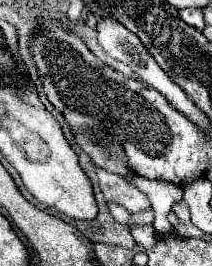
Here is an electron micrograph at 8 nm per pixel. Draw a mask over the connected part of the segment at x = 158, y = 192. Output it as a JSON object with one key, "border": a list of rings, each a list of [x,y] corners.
{"border":[[[130,173],[126,175],[128,183],[132,183],[132,187],[138,187],[140,191],[144,191],[152,203],[152,209],[156,213],[156,219],[154,219],[154,229],[156,233],[168,233],[172,231],[172,225],[168,223],[166,215],[170,213],[172,205],[176,201],[182,199],[182,189],[174,183],[168,183],[168,181],[152,181],[152,179],[144,179],[136,173]]]}

